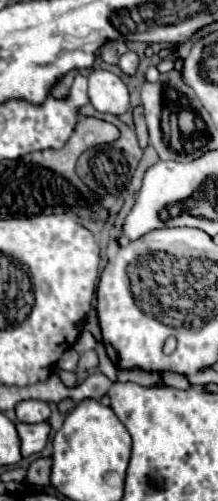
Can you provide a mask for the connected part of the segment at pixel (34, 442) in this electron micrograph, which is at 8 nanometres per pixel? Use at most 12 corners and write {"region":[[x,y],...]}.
{"region":[[49,421],[17,423],[23,457],[47,445]]}

